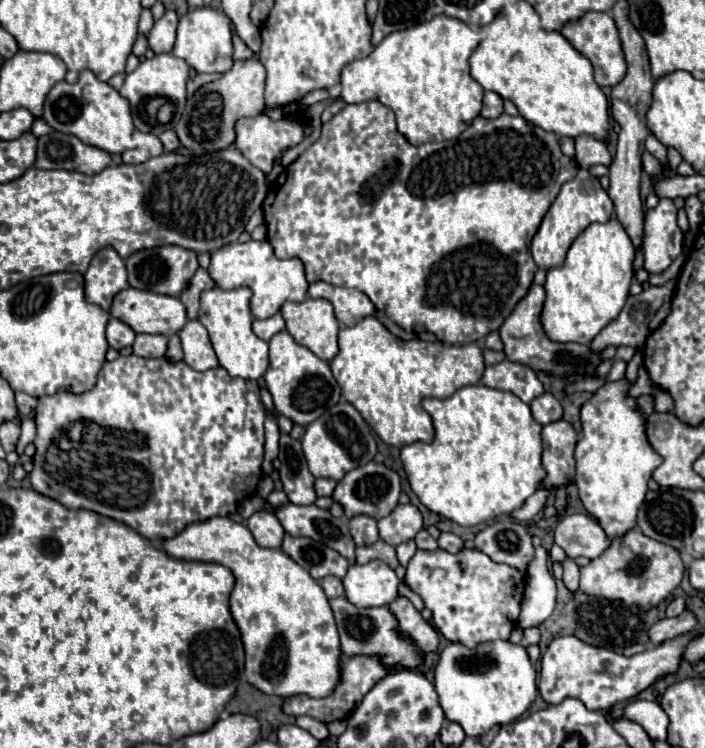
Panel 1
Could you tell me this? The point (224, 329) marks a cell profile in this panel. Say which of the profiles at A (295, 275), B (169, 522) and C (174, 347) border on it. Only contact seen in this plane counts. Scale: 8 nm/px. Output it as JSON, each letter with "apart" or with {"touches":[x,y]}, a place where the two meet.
{"A":{"touches":[237,287]},"B":{"touches":[237,376]},"C":"apart"}

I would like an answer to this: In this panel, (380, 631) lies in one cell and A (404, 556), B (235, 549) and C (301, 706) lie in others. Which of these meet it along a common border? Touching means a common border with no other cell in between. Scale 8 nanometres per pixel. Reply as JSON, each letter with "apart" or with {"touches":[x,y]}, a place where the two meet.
{"A":"apart","B":{"touches":[336,626]},"C":{"touches":[368,656]}}

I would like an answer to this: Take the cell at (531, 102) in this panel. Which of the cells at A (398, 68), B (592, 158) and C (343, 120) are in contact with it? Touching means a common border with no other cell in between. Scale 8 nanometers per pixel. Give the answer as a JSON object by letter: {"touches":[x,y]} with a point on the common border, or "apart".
{"A":{"touches":[469,63]},"B":{"touches":[590,136]},"C":{"touches":[539,126]}}

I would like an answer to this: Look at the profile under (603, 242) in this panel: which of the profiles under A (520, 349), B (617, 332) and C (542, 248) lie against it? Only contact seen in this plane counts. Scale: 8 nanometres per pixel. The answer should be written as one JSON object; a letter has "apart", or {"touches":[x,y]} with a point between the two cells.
{"A":{"touches":[547,333]},"B":{"touches":[612,320]},"C":{"touches":[575,239]}}

